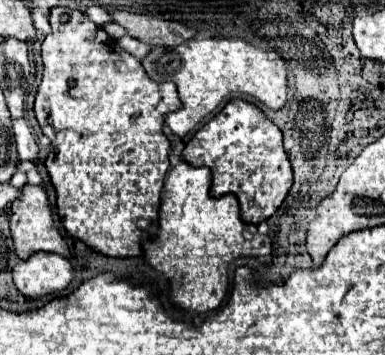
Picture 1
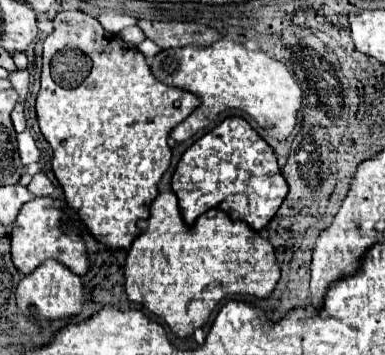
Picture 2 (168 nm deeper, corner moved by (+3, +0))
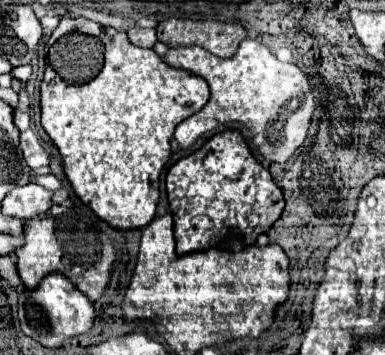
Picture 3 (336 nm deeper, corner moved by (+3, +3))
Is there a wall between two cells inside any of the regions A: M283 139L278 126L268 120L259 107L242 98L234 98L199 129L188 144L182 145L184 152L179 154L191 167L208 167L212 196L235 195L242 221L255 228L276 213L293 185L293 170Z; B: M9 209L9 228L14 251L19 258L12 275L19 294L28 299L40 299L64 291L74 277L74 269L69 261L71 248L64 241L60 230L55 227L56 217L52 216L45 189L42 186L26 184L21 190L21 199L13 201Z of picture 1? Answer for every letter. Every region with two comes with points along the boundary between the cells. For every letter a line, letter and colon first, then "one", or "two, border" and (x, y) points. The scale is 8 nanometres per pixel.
A: one
B: two, border (68, 258), (56, 252), (41, 250), (19, 260)

